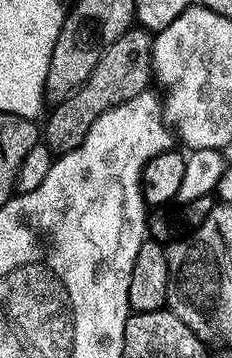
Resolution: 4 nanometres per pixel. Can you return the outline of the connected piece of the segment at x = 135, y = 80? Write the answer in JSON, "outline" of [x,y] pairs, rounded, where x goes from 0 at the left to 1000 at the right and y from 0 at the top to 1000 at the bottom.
{"outline":[[[603,73],[552,78],[504,117],[474,123],[435,151],[418,184],[401,184],[401,207],[366,218],[366,229],[328,257],[297,263],[280,285],[233,293],[198,327],[203,349],[177,358],[177,380],[224,427],[267,430],[349,408],[366,397],[366,374],[384,374],[384,352],[453,318],[487,296],[522,296],[522,285],[556,285],[556,274],[591,274],[591,263],[638,254],[638,229],[655,221],[651,126],[655,92]]]}

